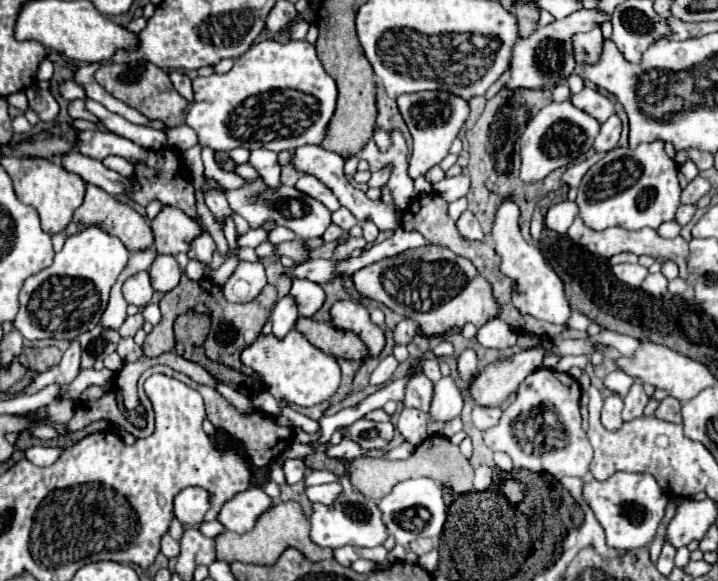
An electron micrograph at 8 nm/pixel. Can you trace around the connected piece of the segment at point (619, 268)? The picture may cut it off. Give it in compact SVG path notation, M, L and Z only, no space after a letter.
M623 263L623 265L613 265L613 273L615 273L615 277L619 281L623 281L629 287L637 289L637 287L641 287L641 283L643 283L643 279L647 277L649 271L643 265L639 265L639 263L635 263L635 265Z

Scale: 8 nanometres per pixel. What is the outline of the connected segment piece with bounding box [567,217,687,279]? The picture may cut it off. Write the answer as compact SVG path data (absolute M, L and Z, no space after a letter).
M577 217L575 221L573 221L573 225L569 227L569 231L567 231L567 235L575 241L575 243L579 243L579 245L583 245L585 249L589 249L591 253L595 253L595 255L599 255L599 257L613 257L613 255L617 255L617 253L623 253L623 251L631 251L631 253L635 253L635 255L651 255L651 257L665 257L665 259L673 259L677 265L679 265L679 275L685 279L685 247L687 247L687 243L683 241L683 237L675 237L675 239L663 239L663 237L659 237L653 229L641 229L641 231L627 231L627 229L621 229L621 227L613 227L613 229L605 229L605 231L593 231L593 229L589 229L583 221L581 221L581 217Z

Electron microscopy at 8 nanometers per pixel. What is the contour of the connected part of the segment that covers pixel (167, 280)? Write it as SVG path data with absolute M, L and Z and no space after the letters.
M157 255L157 259L153 261L153 265L149 269L149 275L151 275L153 289L167 293L179 285L181 267L173 255Z

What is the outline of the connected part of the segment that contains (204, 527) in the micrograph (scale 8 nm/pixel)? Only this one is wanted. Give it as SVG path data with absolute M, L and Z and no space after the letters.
M211 521L211 523L201 523L201 527L199 527L199 531L203 533L203 535L207 535L207 537L217 537L217 535L221 535L223 531L225 531L225 527L219 523L219 521Z

